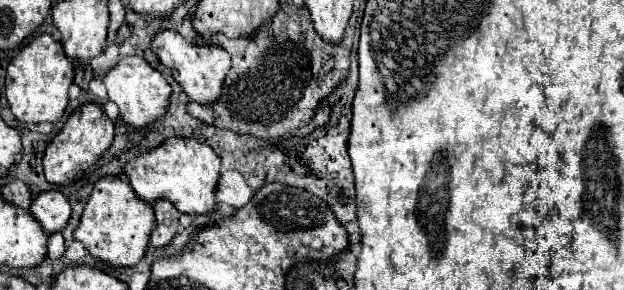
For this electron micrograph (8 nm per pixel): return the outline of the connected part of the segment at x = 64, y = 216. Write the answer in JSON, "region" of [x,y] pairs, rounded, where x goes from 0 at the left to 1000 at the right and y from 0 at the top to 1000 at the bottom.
{"region":[[[75,655],[66,662],[53,697],[50,697],[50,738],[56,759],[69,779],[72,800],[91,800],[101,793],[111,745],[114,745],[114,710],[111,690],[104,683],[101,662],[91,655]]]}

